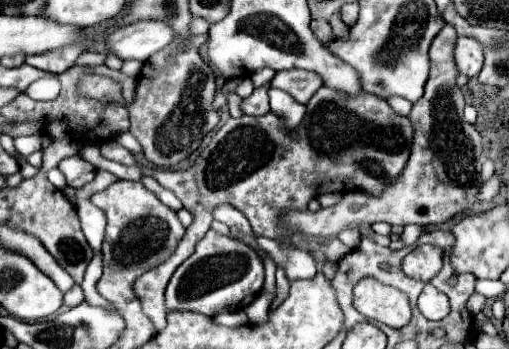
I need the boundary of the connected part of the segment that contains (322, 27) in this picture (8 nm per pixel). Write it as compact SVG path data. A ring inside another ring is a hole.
M312 20L312 30L316 32L318 40L322 40L324 44L332 42L334 40L334 34L332 34L332 28L326 20Z

